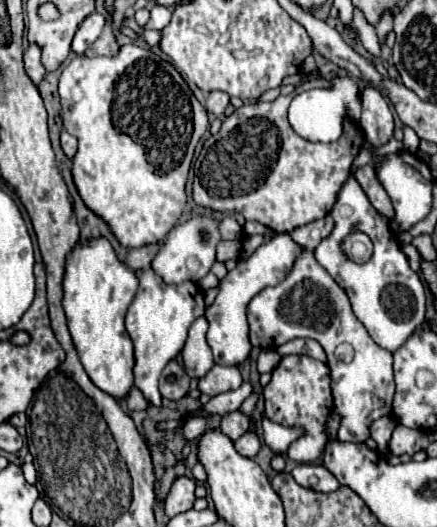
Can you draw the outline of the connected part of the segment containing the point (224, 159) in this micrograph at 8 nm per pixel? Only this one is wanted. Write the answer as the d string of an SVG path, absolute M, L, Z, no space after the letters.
M295 93L287 97L281 95L271 103L257 101L243 105L223 121L223 127L217 135L211 135L205 141L197 165L197 175L193 181L193 199L197 205L221 213L239 211L247 221L263 223L277 233L293 231L295 227L307 225L315 219L323 219L331 211L339 189L351 175L351 163L357 157L359 149L363 147L365 135L359 129L359 125L349 123L349 127L343 129L343 135L337 141L331 143L305 141L293 131L293 127L287 121L287 109L293 97Z

